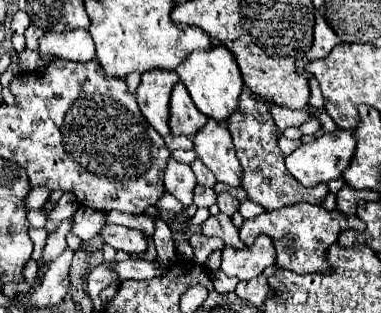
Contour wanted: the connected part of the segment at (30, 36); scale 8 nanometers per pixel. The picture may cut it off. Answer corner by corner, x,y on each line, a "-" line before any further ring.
29,25
27,29
25,29
25,39
27,39
27,49
37,49
37,43
39,43
39,39
43,37
45,33
41,31
41,29
37,29
35,25

